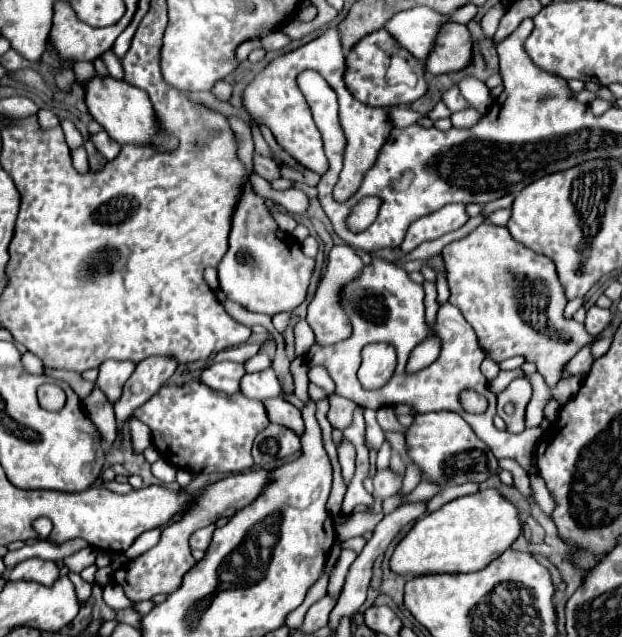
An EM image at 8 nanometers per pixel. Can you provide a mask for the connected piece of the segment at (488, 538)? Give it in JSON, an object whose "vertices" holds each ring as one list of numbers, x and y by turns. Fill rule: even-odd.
{"vertices":[[495,488,461,496,437,512,417,520,407,536,395,548,391,558,391,570,397,574,459,574,483,570,489,562,499,558,521,534,519,510]]}

